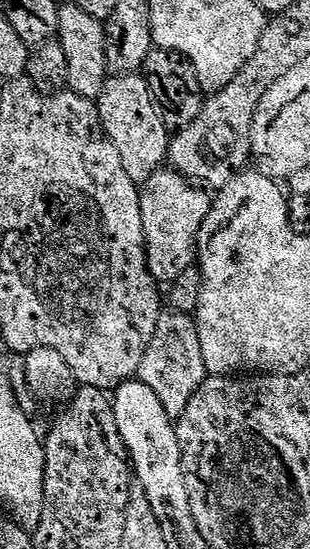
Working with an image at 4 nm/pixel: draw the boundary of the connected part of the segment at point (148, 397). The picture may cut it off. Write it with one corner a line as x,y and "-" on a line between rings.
138,378
119,385
113,392
113,407
117,430
127,447
133,472
183,472
183,455
179,434
172,416
161,406
161,398

